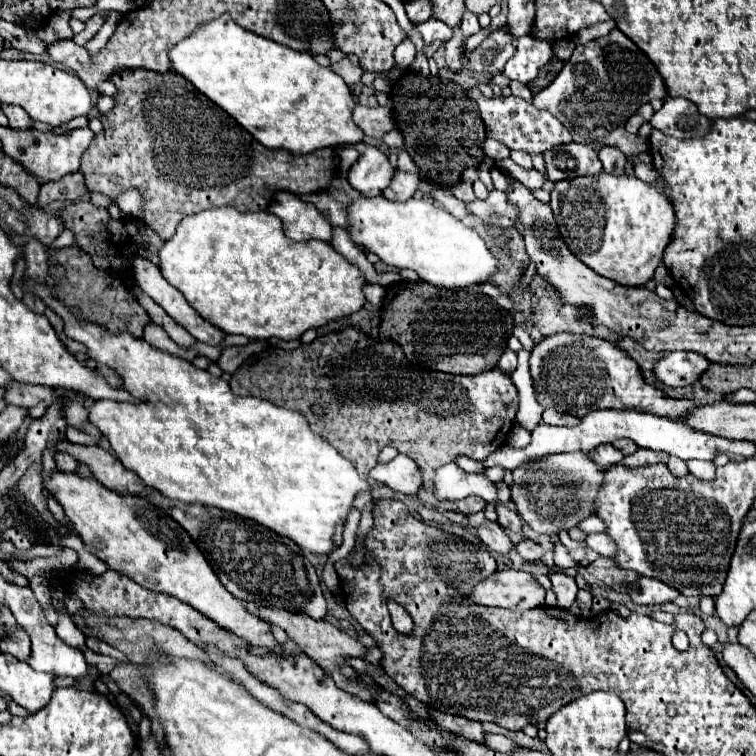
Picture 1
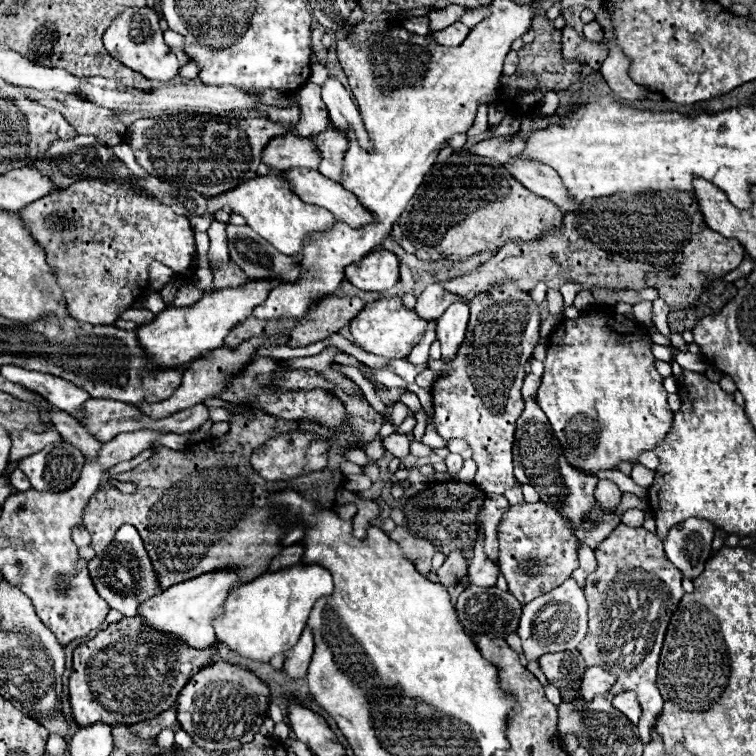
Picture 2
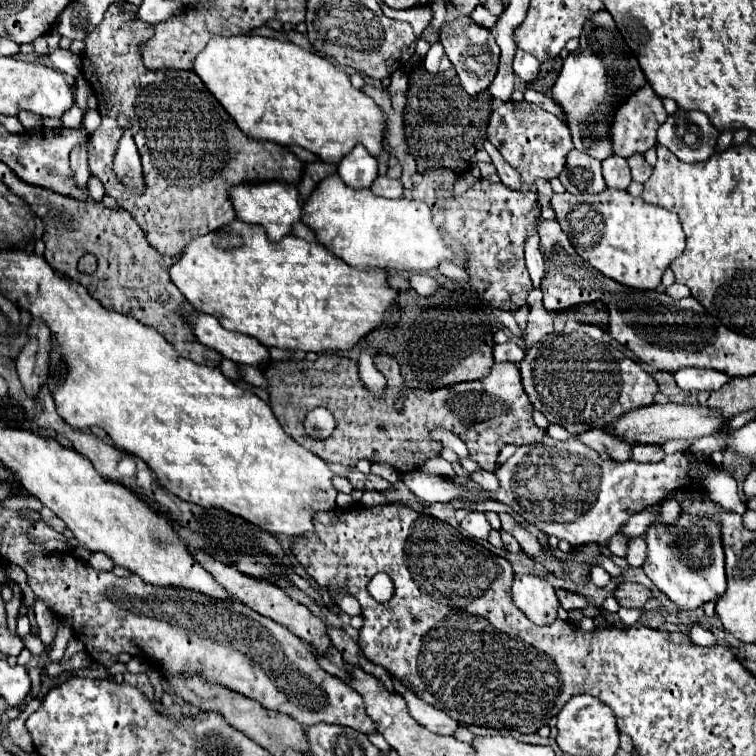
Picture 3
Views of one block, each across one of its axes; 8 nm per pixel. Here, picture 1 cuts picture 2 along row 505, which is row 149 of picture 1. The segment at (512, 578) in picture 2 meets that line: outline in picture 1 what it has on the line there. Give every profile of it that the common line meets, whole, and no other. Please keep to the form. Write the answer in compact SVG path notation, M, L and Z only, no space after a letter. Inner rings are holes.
M472 88L468 94L480 106L480 114L482 114L482 120L486 124L486 136L504 142L508 148L524 150L524 152L530 152L530 154L532 152L542 154L542 152L554 148L558 144L572 142L572 134L564 128L564 124L560 120L556 120L550 112L540 110L534 104L530 104L530 102L518 98L518 96L508 96L508 98L500 96L500 98L486 100L486 98L482 98L482 94L476 88Z

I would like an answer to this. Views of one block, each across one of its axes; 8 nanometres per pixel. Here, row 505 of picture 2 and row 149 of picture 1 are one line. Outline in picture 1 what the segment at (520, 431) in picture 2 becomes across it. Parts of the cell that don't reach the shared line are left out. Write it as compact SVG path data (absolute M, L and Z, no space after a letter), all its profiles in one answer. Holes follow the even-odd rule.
M560 144L550 152L544 152L546 174L550 180L566 180L576 176L594 176L602 170L596 150L584 144Z

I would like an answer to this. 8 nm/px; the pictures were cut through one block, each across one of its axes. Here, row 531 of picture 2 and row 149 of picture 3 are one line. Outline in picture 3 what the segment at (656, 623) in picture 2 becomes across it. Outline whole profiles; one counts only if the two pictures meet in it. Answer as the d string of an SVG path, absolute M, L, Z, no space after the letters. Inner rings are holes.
M648 86L630 96L628 102L616 112L612 124L614 154L626 158L628 154L644 154L656 146L656 128L666 120L666 110L660 96Z

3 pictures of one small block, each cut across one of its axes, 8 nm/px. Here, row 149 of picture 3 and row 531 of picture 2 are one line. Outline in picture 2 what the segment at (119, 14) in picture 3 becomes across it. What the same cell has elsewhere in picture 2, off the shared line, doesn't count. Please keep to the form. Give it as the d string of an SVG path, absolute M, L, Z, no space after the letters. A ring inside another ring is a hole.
M256 408L250 410L256 418L234 414L230 432L222 438L192 444L182 452L156 446L154 454L146 462L116 476L120 482L134 482L134 494L122 494L116 486L102 484L90 498L84 512L84 526L92 534L96 554L104 552L122 524L132 524L144 540L162 590L226 568L236 570L240 584L264 574L272 558L282 550L280 540L288 532L286 524L270 522L272 510L268 504L268 492L294 488L306 498L316 500L320 506L330 508L334 504L336 488L344 484L344 474L338 470L338 462L342 462L344 456L340 452L328 452L328 468L306 474L304 480L262 480L250 466L252 450L272 436L294 430L306 432L306 428L312 430L314 424L288 422Z

